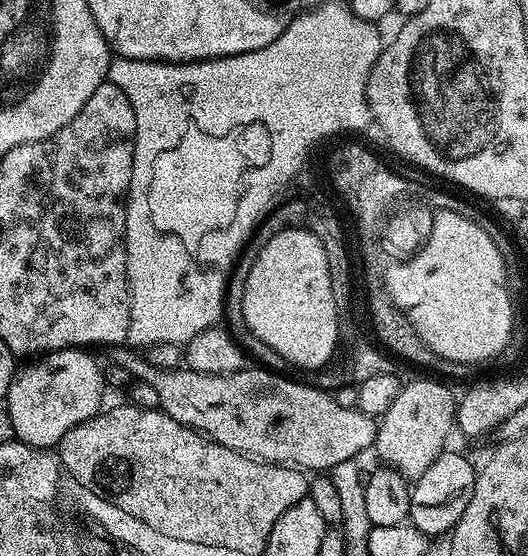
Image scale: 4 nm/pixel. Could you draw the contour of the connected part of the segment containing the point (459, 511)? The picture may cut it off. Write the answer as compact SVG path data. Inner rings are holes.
M444 451L439 454L433 463L425 470L425 475L414 478L410 486L411 511L409 514L410 524L417 527L428 539L435 539L442 535L450 534L455 524L461 519L465 507L469 507L469 499L473 495L475 486L476 466L471 466L467 457L459 453Z

